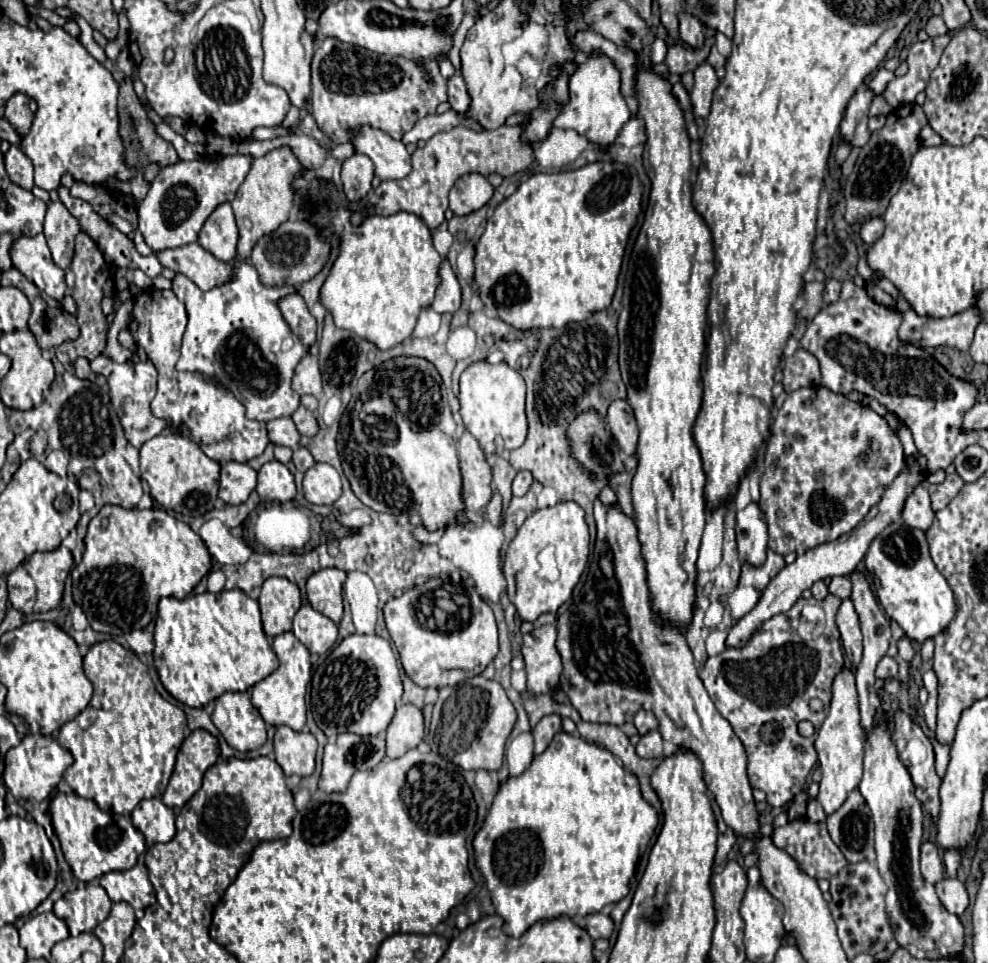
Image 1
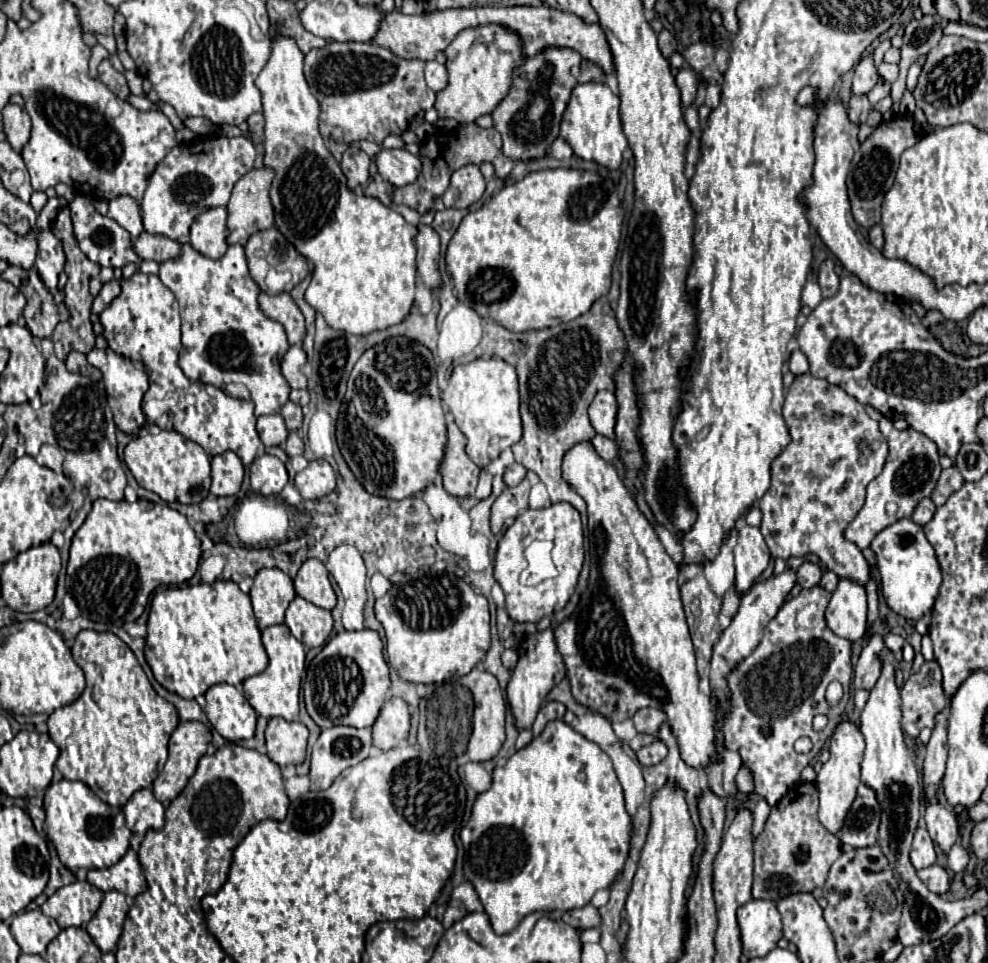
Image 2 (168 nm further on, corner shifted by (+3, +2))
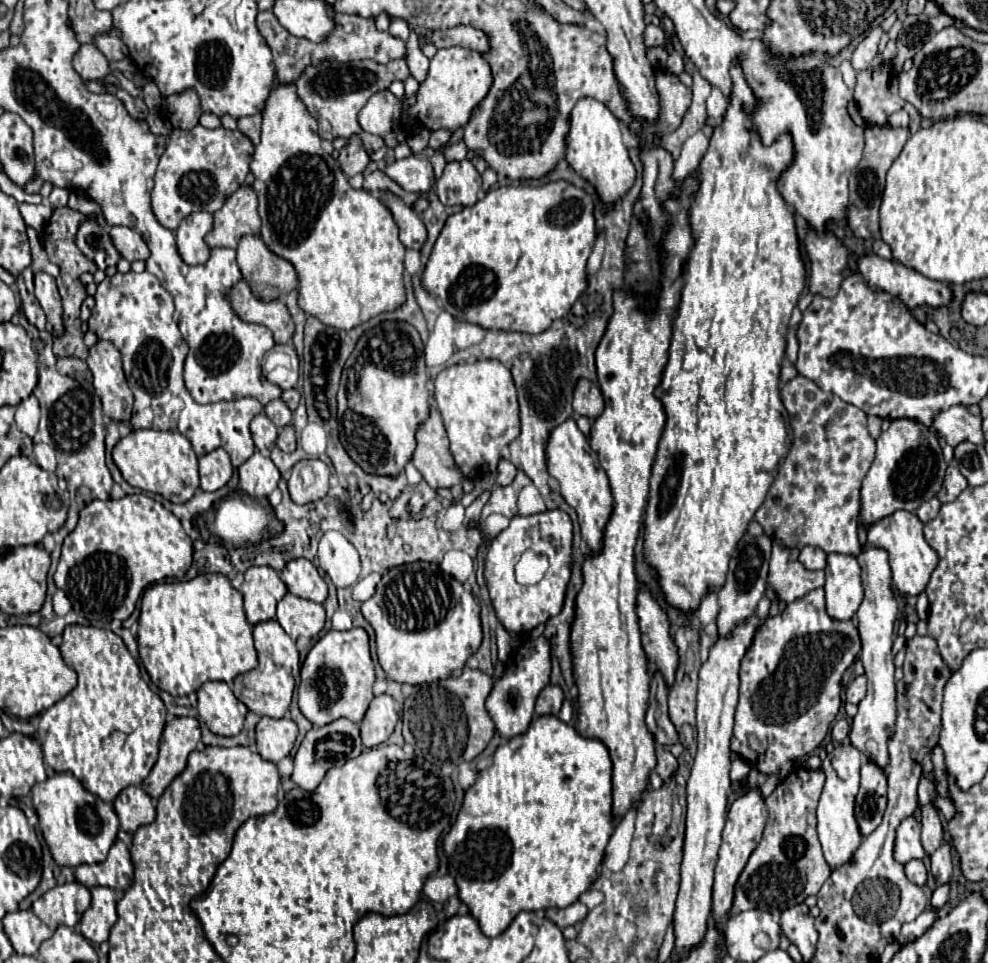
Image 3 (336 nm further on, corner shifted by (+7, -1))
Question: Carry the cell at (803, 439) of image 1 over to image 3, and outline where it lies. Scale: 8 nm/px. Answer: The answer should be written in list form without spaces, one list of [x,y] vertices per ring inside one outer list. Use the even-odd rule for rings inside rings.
[[[797,375],[781,387],[781,401],[791,415],[791,427],[795,433],[795,443],[783,461],[765,503],[755,513],[755,519],[763,525],[765,535],[773,537],[777,543],[793,549],[803,549],[805,545],[821,547],[825,553],[853,553],[861,547],[857,539],[857,513],[859,513],[859,489],[865,473],[869,471],[875,457],[875,439],[867,431],[867,415],[839,399],[833,393],[821,391],[813,381]]]

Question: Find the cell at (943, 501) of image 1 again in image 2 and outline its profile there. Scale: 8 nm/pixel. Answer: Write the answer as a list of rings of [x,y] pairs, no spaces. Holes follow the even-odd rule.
[[[955,466],[943,470],[941,476],[939,476],[939,482],[937,482],[937,486],[935,486],[933,494],[931,494],[931,500],[935,502],[935,506],[943,506],[947,502],[947,498],[963,486],[963,482],[965,480],[961,478],[961,474],[959,474],[959,470]]]

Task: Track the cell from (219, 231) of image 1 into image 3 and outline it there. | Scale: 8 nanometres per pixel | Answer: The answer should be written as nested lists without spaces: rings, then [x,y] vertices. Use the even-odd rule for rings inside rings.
[[[191,213],[185,221],[179,223],[175,229],[177,237],[177,251],[187,265],[199,265],[209,259],[209,247],[205,245],[203,237],[213,229],[213,215],[211,213]]]

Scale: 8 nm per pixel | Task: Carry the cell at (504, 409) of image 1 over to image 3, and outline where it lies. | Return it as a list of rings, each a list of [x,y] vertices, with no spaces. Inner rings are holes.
[[[495,359],[457,363],[437,375],[433,397],[449,437],[451,457],[461,475],[477,481],[477,477],[493,473],[501,459],[501,449],[517,439],[521,427],[517,391],[509,369]]]

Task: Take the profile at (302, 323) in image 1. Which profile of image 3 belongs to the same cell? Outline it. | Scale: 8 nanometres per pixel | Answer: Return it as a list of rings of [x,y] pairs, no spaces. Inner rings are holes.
[[[241,279],[237,285],[233,285],[227,291],[227,297],[231,301],[233,311],[247,323],[265,325],[271,333],[275,343],[289,343],[293,337],[293,319],[287,311],[287,307],[281,301],[261,301],[253,297],[249,285]]]

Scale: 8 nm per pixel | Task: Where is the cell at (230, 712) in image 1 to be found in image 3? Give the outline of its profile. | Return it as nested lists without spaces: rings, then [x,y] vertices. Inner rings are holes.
[[[207,681],[197,691],[199,717],[215,735],[237,735],[243,729],[247,707],[233,695],[227,683]]]

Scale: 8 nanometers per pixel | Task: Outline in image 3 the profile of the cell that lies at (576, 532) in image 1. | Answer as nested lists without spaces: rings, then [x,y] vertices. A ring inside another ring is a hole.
[[[553,509],[529,517],[515,515],[509,521],[509,527],[491,541],[485,559],[485,583],[491,593],[493,609],[509,633],[529,633],[561,611],[571,575],[571,539],[569,515],[561,509]],[[527,549],[549,559],[547,579],[541,579],[535,585],[519,585],[515,581],[515,563]]]

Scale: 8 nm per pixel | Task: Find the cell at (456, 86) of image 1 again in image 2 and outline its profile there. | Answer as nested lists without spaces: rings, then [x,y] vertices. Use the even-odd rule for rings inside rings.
[[[427,62],[425,66],[425,80],[427,80],[427,86],[435,92],[441,92],[445,86],[447,86],[447,80],[449,80],[449,74],[447,74],[447,68],[439,62]]]

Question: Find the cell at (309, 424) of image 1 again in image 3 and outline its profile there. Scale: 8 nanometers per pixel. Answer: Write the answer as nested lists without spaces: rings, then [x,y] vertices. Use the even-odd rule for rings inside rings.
[[[273,399],[265,405],[265,415],[277,425],[277,427],[285,427],[291,421],[291,411],[289,407],[281,401],[281,399]]]

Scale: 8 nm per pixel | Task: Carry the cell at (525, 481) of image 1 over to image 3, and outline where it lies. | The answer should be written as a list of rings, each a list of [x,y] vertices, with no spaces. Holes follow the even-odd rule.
[[[501,459],[501,461],[499,461],[499,475],[497,475],[497,483],[499,483],[499,485],[509,485],[509,483],[513,481],[515,473],[517,473],[515,465],[513,465],[511,461],[507,461],[507,459]]]

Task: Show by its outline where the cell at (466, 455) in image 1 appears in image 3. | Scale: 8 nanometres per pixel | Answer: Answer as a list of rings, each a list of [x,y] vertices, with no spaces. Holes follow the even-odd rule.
[[[431,409],[429,417],[417,427],[417,447],[411,457],[411,463],[419,469],[423,479],[433,489],[439,489],[439,487],[449,489],[463,479],[461,473],[457,473],[457,465],[453,465],[453,457],[449,457],[449,439],[445,437],[445,427],[441,425],[441,415],[437,413],[437,409]]]

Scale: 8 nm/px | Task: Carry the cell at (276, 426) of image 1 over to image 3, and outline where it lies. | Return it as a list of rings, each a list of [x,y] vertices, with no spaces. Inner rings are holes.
[[[259,413],[253,421],[251,421],[251,437],[253,443],[259,451],[269,449],[275,441],[277,441],[277,427],[271,423],[269,417],[265,417],[265,413]]]

